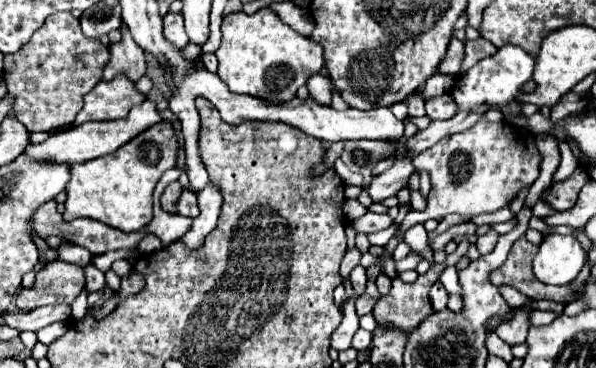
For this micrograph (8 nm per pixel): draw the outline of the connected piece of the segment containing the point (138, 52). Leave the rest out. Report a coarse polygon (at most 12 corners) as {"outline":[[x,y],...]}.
{"outline":[[125,24],[123,40],[111,44],[103,80],[125,74],[137,82],[147,70],[145,52]]}

